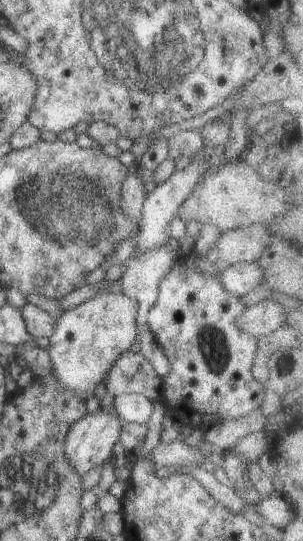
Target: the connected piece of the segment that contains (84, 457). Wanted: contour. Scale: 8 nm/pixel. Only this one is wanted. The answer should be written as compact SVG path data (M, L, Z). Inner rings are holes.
M113 408L108 411L99 409L95 413L87 413L74 422L64 439L64 454L72 464L72 468L76 470L76 474L82 477L92 468L108 464L113 455L112 448L118 442L121 430L122 421Z

